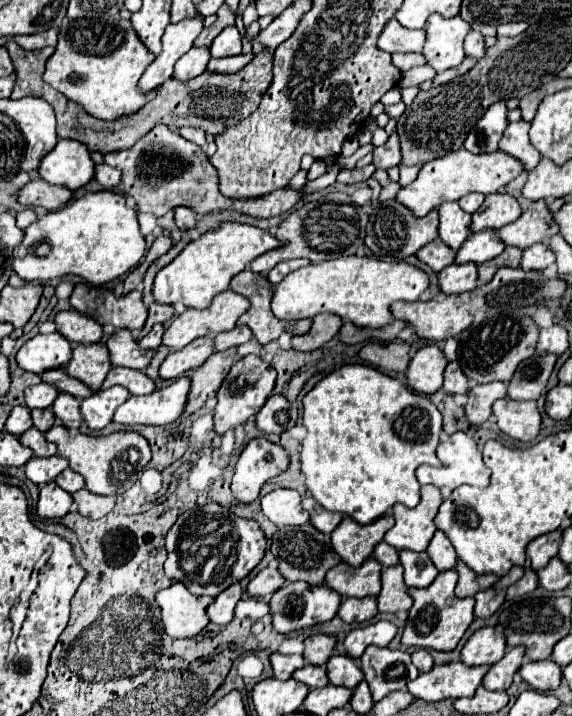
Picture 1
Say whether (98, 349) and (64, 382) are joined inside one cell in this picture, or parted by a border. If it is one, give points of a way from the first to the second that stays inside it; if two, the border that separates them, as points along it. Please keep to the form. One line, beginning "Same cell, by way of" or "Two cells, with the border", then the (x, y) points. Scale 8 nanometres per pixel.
Two cells, with the border (65, 370), (68, 375), (80, 379), (80, 381), (89, 385), (95, 392)

